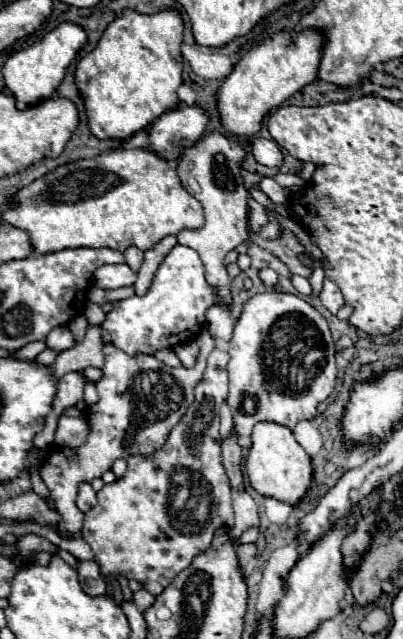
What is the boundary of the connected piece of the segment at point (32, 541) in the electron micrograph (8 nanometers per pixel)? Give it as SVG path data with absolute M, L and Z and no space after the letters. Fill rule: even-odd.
M27 534L27 536L19 538L19 554L21 556L29 556L31 552L39 552L39 550L53 554L57 550L57 546L53 546L49 540L35 536L35 534Z

